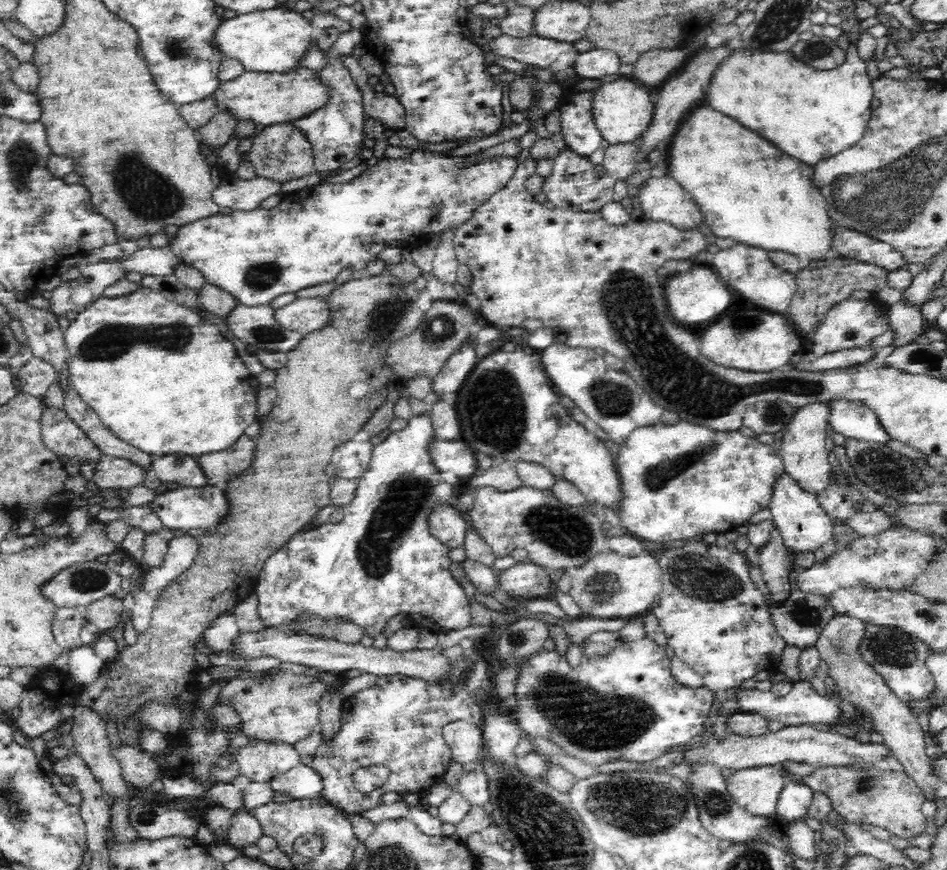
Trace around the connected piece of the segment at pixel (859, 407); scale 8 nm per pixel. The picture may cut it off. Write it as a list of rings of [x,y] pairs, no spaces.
[[[834,400],[826,404],[829,408],[830,432],[842,434],[845,439],[855,439],[884,444],[891,439],[880,425],[876,413],[858,401]]]

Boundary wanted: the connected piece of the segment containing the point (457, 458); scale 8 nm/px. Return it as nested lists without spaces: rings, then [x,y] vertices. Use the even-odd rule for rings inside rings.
[[[437,440],[428,445],[433,466],[439,471],[453,472],[457,477],[473,477],[478,473],[477,456],[463,440]]]

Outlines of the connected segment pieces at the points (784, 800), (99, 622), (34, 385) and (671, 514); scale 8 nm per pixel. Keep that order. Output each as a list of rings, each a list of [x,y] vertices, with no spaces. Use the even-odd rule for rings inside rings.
[[[786,780],[775,808],[775,817],[790,820],[800,820],[810,811],[814,791],[804,782]]]
[[[114,595],[92,602],[83,609],[84,617],[97,633],[114,629],[120,623],[120,614],[123,610],[126,608],[122,605],[122,599]]]
[[[32,356],[16,375],[23,393],[40,398],[57,378],[52,364],[37,356]]]
[[[691,421],[656,424],[634,430],[613,461],[620,478],[620,498],[614,511],[626,533],[639,540],[662,542],[695,540],[708,533],[725,533],[749,521],[756,512],[768,508],[772,486],[785,467],[778,449],[737,431],[716,431]]]

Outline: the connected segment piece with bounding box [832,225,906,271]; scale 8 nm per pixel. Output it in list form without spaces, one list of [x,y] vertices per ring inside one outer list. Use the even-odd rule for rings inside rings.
[[[834,225],[832,249],[842,257],[859,259],[888,270],[906,269],[900,253],[887,242],[880,242],[859,230]]]

